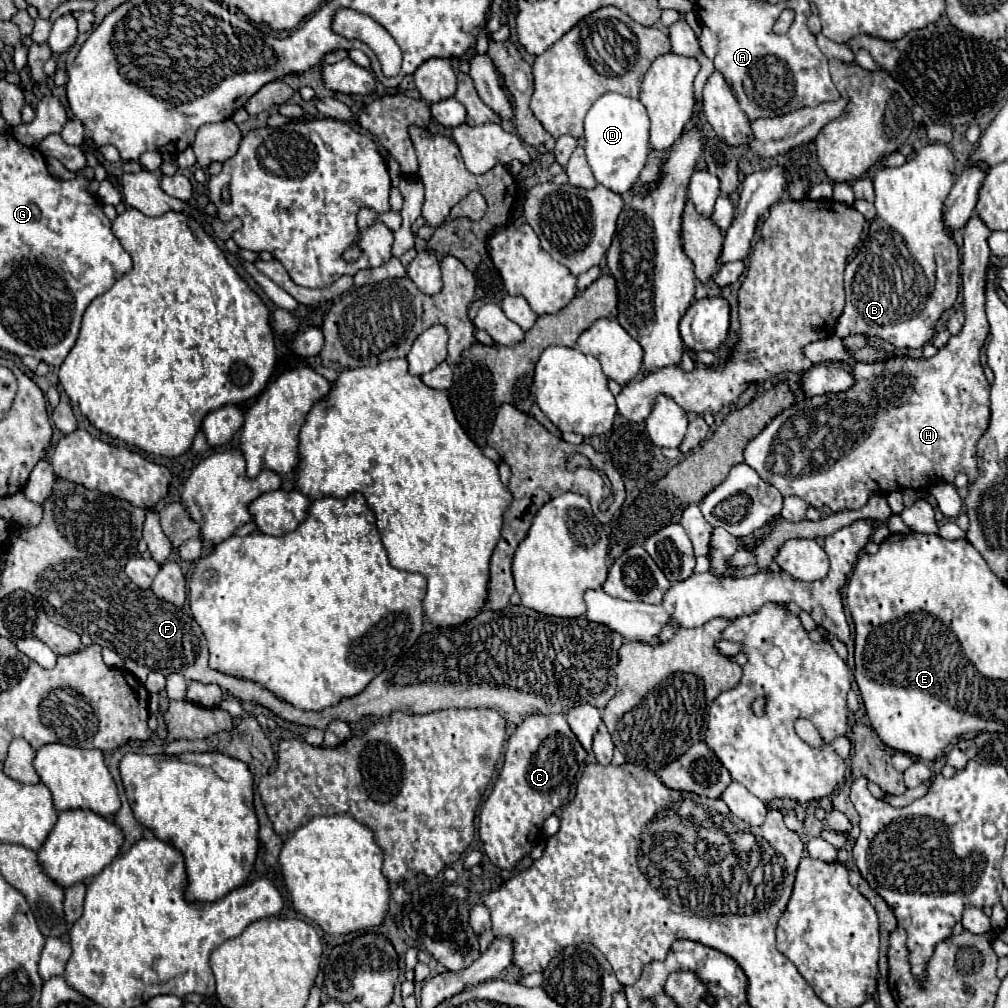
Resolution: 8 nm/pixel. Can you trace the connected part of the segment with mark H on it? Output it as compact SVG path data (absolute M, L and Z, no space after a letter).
M972 215L964 227L962 247L962 297L964 297L964 327L958 335L930 359L892 357L880 363L854 361L842 345L842 339L832 335L804 347L806 357L846 359L852 365L856 379L848 393L826 393L822 397L808 397L784 409L774 421L754 437L744 449L744 463L748 463L760 479L776 487L782 497L800 497L812 507L830 507L832 511L860 509L874 493L890 493L896 489L928 489L930 483L954 483L958 471L964 471L970 483L978 475L976 441L988 427L990 419L990 383L980 367L980 349L988 337L988 319L984 311L986 275L988 275L988 239L990 229Z

